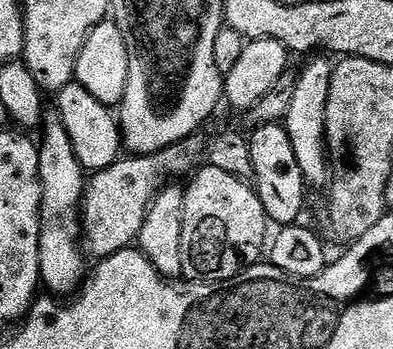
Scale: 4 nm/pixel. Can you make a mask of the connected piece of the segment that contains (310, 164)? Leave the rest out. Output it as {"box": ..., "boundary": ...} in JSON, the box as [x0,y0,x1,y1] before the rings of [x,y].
{"box":[283,57,335,188],"boundary":[[[313,57],[308,60],[309,64],[306,65],[305,68],[301,71],[301,76],[296,76],[295,82],[293,84],[293,92],[291,93],[291,101],[287,105],[287,113],[285,114],[283,120],[283,126],[285,128],[285,132],[287,133],[287,137],[291,137],[291,149],[295,149],[295,161],[299,161],[299,169],[303,169],[303,177],[305,178],[306,184],[310,188],[313,187],[321,187],[330,182],[331,179],[331,171],[329,175],[329,158],[331,158],[330,152],[327,150],[327,132],[326,132],[326,121],[325,121],[325,106],[327,105],[327,93],[331,93],[331,77],[333,76],[333,69],[335,66],[334,60],[332,58],[329,59],[317,59],[321,57]]]}

